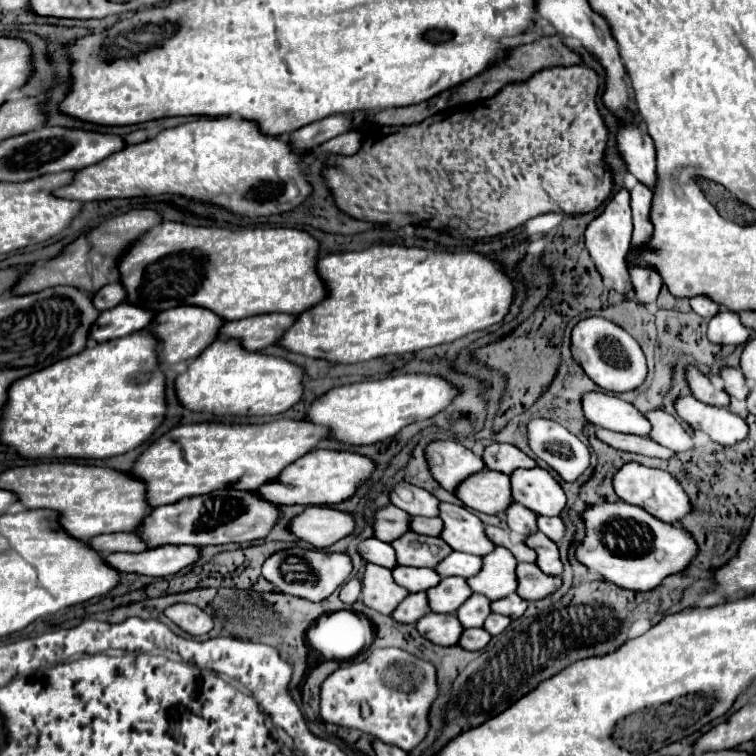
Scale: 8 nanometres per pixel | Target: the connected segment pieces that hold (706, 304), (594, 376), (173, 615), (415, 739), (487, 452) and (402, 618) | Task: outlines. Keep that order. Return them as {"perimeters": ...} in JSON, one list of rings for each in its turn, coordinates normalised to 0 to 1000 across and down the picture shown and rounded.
{"perimeters":[[[[931,392],[915,394],[915,397],[913,397],[913,405],[915,405],[915,410],[918,410],[923,418],[929,418],[929,421],[942,421],[942,418],[950,415],[950,410],[952,410],[952,405],[950,405],[947,399],[939,399],[939,397],[931,394]]],[[[780,418],[767,423],[757,437],[754,466],[759,476],[770,484],[770,489],[778,495],[778,500],[802,519],[839,516],[854,500],[854,474],[849,460],[825,434],[815,431],[802,421]]],[[[228,799],[217,807],[217,812],[238,828],[243,836],[254,841],[267,841],[280,833],[280,817],[254,799]]],[[[526,857],[492,860],[481,873],[450,881],[423,907],[423,950],[431,958],[479,966],[505,981],[542,995],[566,968],[566,937],[579,918],[577,886],[569,876]]],[[[648,587],[638,598],[638,608],[643,619],[664,624],[664,627],[677,627],[683,619],[706,619],[709,611],[698,606],[693,598],[688,598],[677,587]]],[[[563,783],[553,786],[540,786],[519,810],[519,817],[529,825],[550,825],[561,812],[566,812],[566,796],[563,796]]]]}

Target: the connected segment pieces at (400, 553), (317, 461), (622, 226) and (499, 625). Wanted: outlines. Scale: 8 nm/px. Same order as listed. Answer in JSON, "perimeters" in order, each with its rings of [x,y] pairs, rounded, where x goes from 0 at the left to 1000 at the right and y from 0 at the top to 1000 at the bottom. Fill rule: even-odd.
{"perimeters":[[[[537,704],[534,709],[519,717],[526,749],[574,751],[585,738],[590,738],[598,730],[595,722],[585,717],[585,712],[563,712],[563,709],[548,709],[548,712],[542,714],[542,704]],[[571,725],[577,725],[577,730]]],[[[415,595],[394,606],[373,622],[373,627],[362,638],[352,638],[341,646],[341,656],[362,669],[437,669],[452,661],[460,661],[471,646],[492,627],[492,608],[466,601],[466,598],[442,598],[442,595]]],[[[828,249],[817,251],[810,265],[802,270],[799,280],[786,288],[775,302],[775,328],[791,354],[791,360],[802,368],[812,370],[812,384],[833,389],[833,365],[828,352],[828,336],[833,331],[833,315],[836,315],[836,286],[833,286],[833,257]]],[[[648,812],[648,815],[643,817],[643,823],[640,823],[638,831],[640,831],[648,841],[656,841],[656,839],[661,839],[672,825],[675,825],[675,817],[669,817],[669,815],[664,815],[664,812]]]]}

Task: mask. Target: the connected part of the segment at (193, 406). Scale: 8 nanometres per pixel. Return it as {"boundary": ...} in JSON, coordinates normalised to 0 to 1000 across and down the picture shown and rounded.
{"boundary":[[[286,450],[280,452],[254,481],[249,481],[246,492],[235,495],[230,503],[235,532],[254,545],[275,545],[286,553],[296,550],[352,550],[370,548],[389,537],[399,524],[399,489],[373,474],[347,471],[339,466],[320,463],[317,452],[310,450]]]}

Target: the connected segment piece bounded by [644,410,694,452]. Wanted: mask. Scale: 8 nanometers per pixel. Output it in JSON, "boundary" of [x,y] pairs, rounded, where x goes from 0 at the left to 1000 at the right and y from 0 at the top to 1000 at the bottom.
{"boundary":[[[860,542],[852,550],[862,561],[860,579],[865,585],[886,593],[889,598],[913,595],[913,590],[918,590],[915,577],[902,566],[902,561],[892,550],[886,550],[886,548],[876,545],[876,542]]]}

